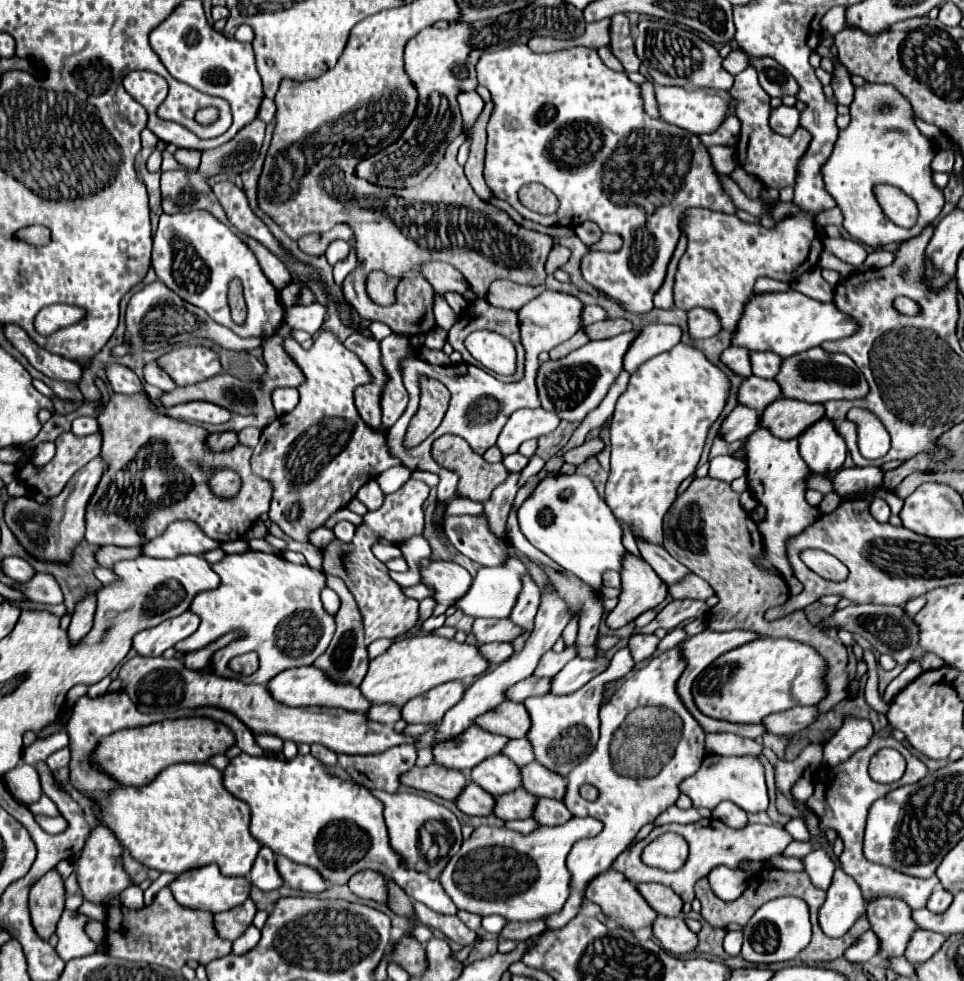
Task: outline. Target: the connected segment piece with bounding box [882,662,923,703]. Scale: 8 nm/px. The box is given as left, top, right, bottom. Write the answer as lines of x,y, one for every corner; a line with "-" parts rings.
912,662
887,686
882,698
886,702
892,699
904,688
908,683
912,682
918,675
923,672
921,666
917,662

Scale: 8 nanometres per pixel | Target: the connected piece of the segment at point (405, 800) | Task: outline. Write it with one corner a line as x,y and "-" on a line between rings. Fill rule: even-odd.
372,791
384,803
384,819
390,835
390,845
400,853
408,867
428,873
432,879
438,879
452,855
460,851
462,833
456,815
444,805
434,803
424,795
414,793
386,793

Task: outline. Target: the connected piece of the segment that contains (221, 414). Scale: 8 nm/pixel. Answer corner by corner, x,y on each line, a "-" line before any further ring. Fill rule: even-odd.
202,401
182,403
182,405
176,405
176,407
170,407
166,411
156,409
154,405
152,405
152,409
158,415
166,413
168,417
174,417
174,419
186,419
186,421
198,421
198,423
220,425
220,423
228,423
228,419
230,419
230,413
224,407
218,407
214,403
202,403

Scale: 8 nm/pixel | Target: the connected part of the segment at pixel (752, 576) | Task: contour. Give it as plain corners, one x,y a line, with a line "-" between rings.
696,477
690,487
676,497
670,511
666,513
664,549
682,565
686,565
692,573
708,581
710,587
716,591
720,603
710,609
708,629
746,629
762,633
764,637
790,637
794,641
806,643
828,661
828,695
818,705
820,713
826,713
836,703
848,697
848,651
840,641
834,641
824,631
818,631
818,627
814,627
806,619
804,611
794,611
792,615
782,617
778,621
764,619
766,609
787,601
789,588
780,575
766,571
756,563
758,553
764,551
762,535
752,517
742,509
740,495
730,489
730,483
712,477

